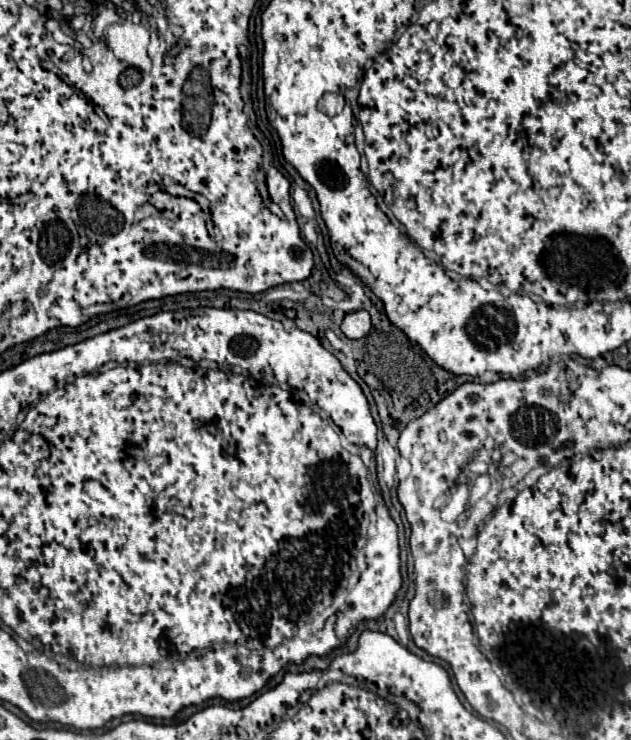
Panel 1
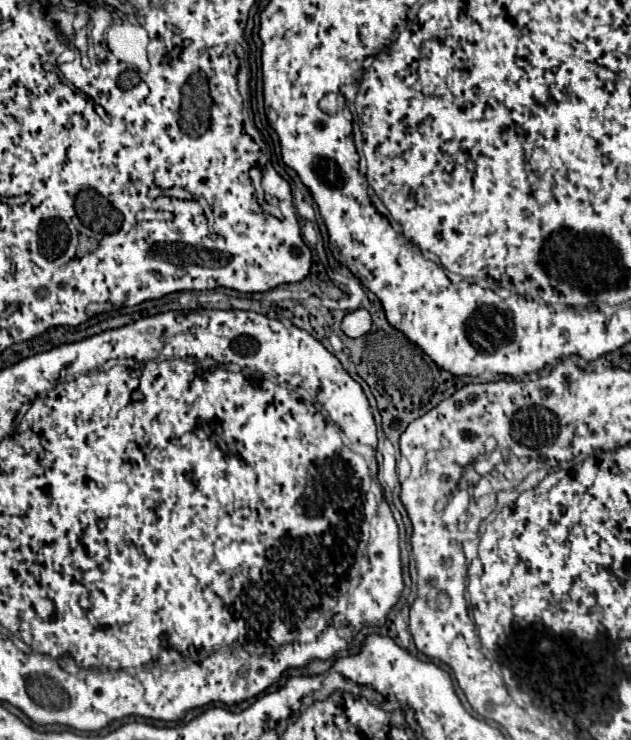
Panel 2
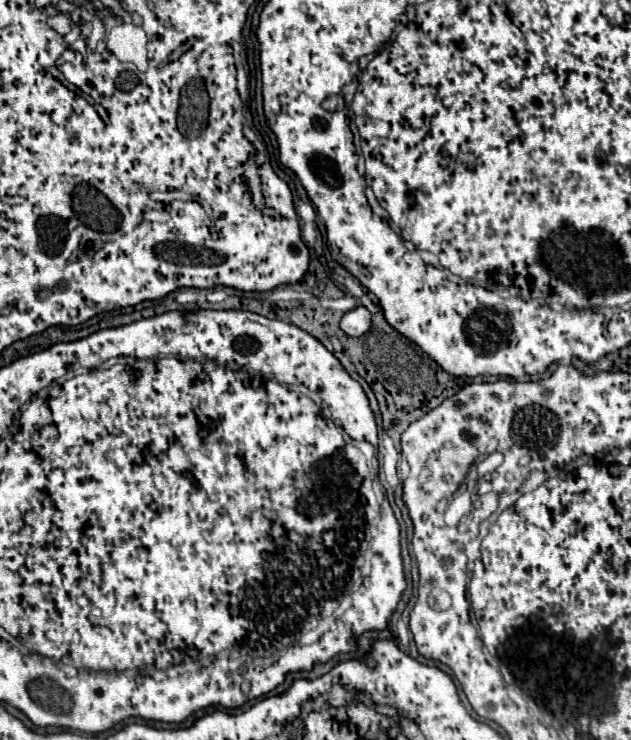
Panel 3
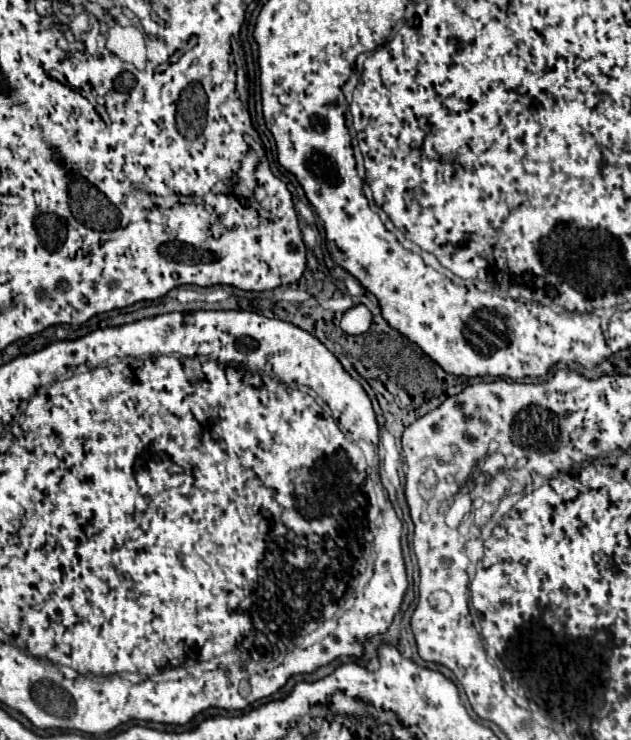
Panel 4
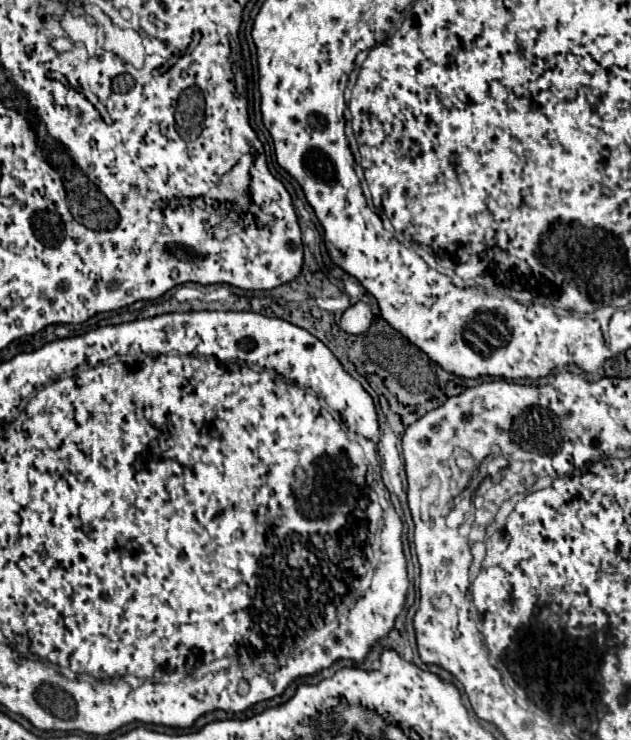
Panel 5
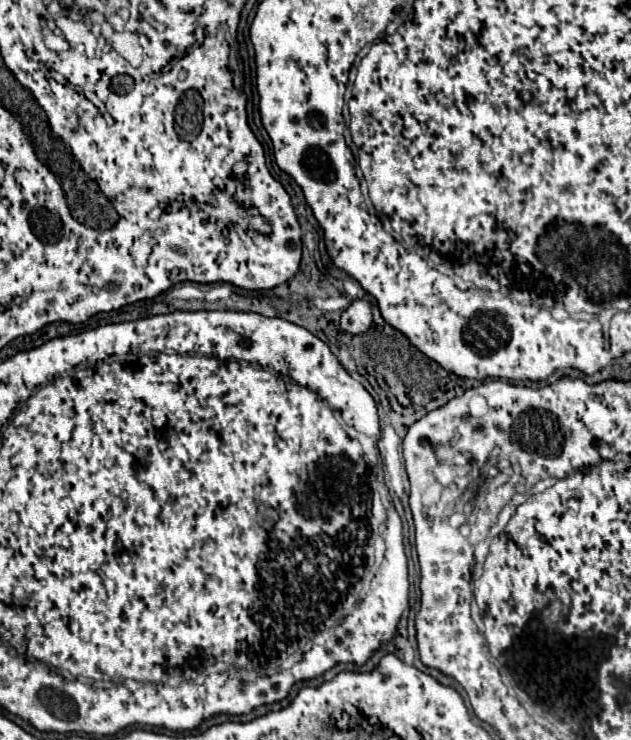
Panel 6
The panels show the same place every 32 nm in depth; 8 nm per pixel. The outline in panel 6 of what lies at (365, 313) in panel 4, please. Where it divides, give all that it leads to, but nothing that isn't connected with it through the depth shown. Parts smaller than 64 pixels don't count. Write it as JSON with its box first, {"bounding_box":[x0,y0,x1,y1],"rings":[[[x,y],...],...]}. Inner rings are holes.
{"bounding_box":[340,300,372,334],"rings":[[[354,300],[340,318],[340,326],[342,330],[350,332],[350,334],[362,334],[370,328],[372,324],[372,312],[370,312],[370,304],[366,300]]]}

